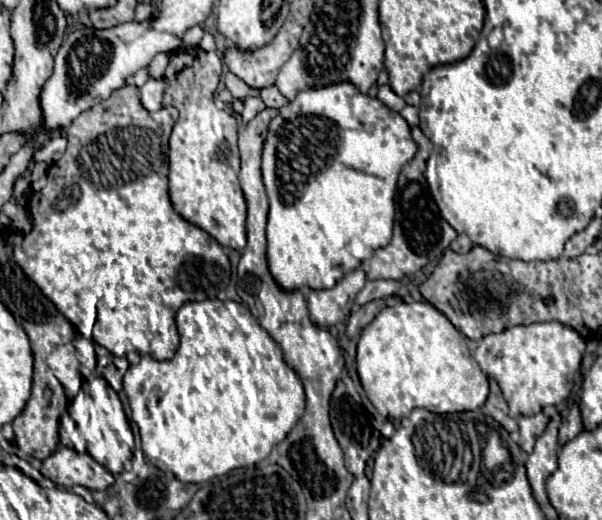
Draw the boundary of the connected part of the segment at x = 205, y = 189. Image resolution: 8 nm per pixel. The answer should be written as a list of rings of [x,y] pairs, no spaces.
[[[201,48],[177,50],[171,54],[171,64],[167,66],[165,80],[167,92],[165,98],[179,110],[179,120],[173,126],[173,134],[169,140],[169,196],[177,214],[181,214],[187,222],[203,228],[209,236],[213,236],[221,246],[229,246],[233,250],[243,250],[247,244],[245,236],[245,216],[247,204],[239,186],[239,148],[237,148],[237,120],[227,110],[217,108],[213,100],[213,92],[217,90],[221,76],[221,58],[215,52],[205,52]]]

